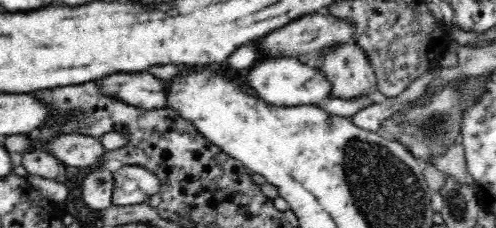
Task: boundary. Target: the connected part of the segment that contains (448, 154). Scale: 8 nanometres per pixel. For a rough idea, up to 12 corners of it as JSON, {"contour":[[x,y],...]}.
{"contour":[[453,141],[443,155],[431,155],[439,171],[475,186],[462,143]]}

